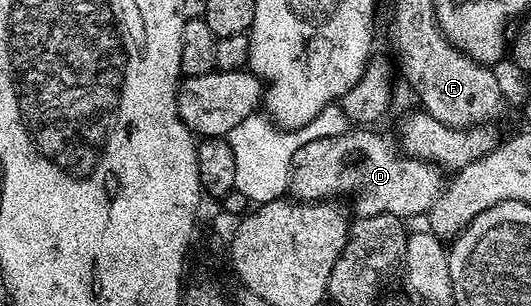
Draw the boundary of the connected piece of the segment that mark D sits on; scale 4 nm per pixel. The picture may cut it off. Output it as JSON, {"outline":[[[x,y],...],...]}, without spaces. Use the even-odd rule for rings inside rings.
{"outline":[[[363,126],[305,145],[301,159],[291,169],[290,195],[299,202],[327,202],[335,198],[331,196],[348,192],[355,199],[356,217],[393,214],[408,218],[430,212],[443,193],[444,173],[428,161],[408,156],[398,147],[391,148],[385,137],[373,131]],[[354,156],[359,156],[359,161],[351,164]]]}

